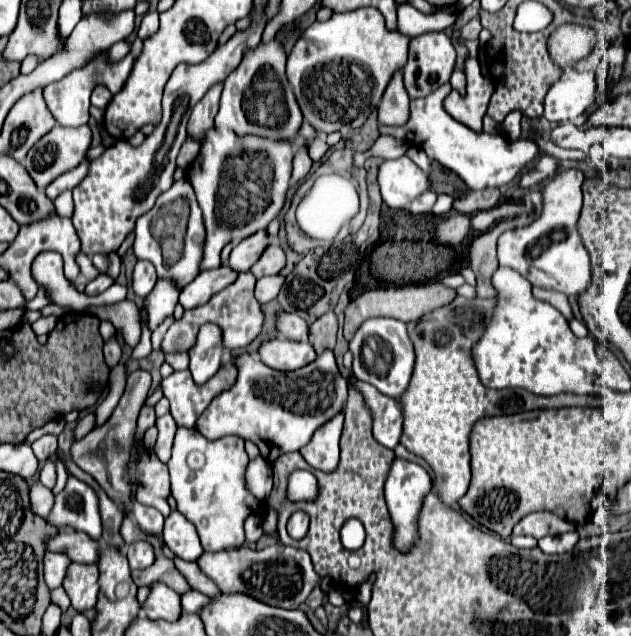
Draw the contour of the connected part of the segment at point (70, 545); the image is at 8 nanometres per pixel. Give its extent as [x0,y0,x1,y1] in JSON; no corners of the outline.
[45,530,99,564]

